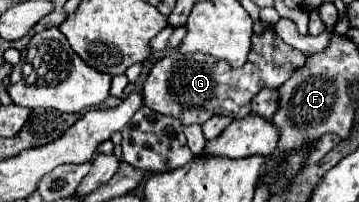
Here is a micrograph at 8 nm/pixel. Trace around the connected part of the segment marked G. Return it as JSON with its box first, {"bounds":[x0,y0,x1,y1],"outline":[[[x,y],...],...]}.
{"bounds":[143,29,305,125],"outline":[[[273,29],[265,31],[267,33],[253,35],[249,61],[239,69],[211,55],[183,55],[177,51],[163,57],[155,63],[143,85],[145,105],[157,113],[179,119],[183,125],[205,123],[213,115],[247,117],[249,103],[261,89],[277,89],[305,61],[305,55],[287,45]]]}

